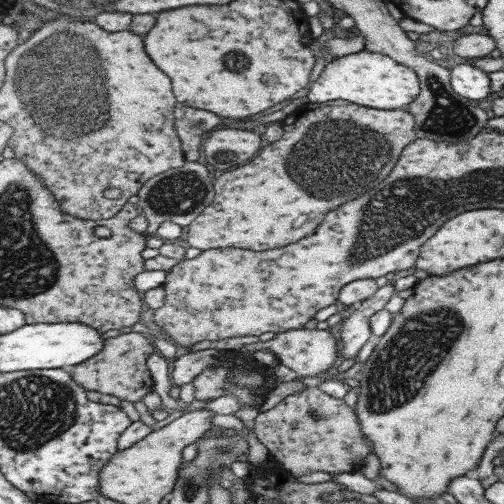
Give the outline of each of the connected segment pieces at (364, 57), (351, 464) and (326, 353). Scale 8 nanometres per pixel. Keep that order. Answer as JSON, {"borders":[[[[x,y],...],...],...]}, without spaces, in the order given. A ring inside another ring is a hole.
{"borders":[[[[360,51],[334,57],[325,66],[320,77],[312,83],[309,102],[320,104],[328,101],[350,101],[360,106],[380,110],[406,108],[420,93],[420,80],[414,70],[396,62],[388,55],[372,51]]],[[[307,387],[304,391],[286,397],[273,409],[260,412],[256,418],[255,430],[257,438],[270,450],[270,455],[296,477],[312,472],[328,472],[333,475],[353,472],[356,466],[362,466],[364,458],[370,454],[362,440],[362,424],[354,408],[347,406],[344,399],[334,398],[318,387]]],[[[294,329],[285,333],[277,333],[274,339],[268,342],[258,341],[256,343],[247,344],[238,351],[242,355],[250,358],[254,352],[260,350],[272,351],[280,360],[281,364],[298,372],[299,377],[319,376],[320,372],[328,371],[328,368],[336,362],[338,358],[338,350],[336,350],[336,340],[332,338],[330,331],[320,329]]]]}

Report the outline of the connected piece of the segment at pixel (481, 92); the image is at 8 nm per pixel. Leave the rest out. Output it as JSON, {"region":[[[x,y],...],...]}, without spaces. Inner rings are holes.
{"region":[[[461,63],[452,68],[451,85],[456,94],[472,101],[482,100],[492,91],[489,73],[471,63]]]}

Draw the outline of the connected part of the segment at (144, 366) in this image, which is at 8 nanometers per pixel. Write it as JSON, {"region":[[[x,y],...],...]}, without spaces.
{"region":[[[122,331],[117,336],[112,334],[107,342],[99,356],[92,357],[90,361],[71,369],[76,382],[87,387],[88,391],[104,392],[134,403],[144,400],[144,396],[148,396],[154,390],[152,372],[148,368],[148,356],[158,352],[154,342],[144,333],[133,331]]]}

